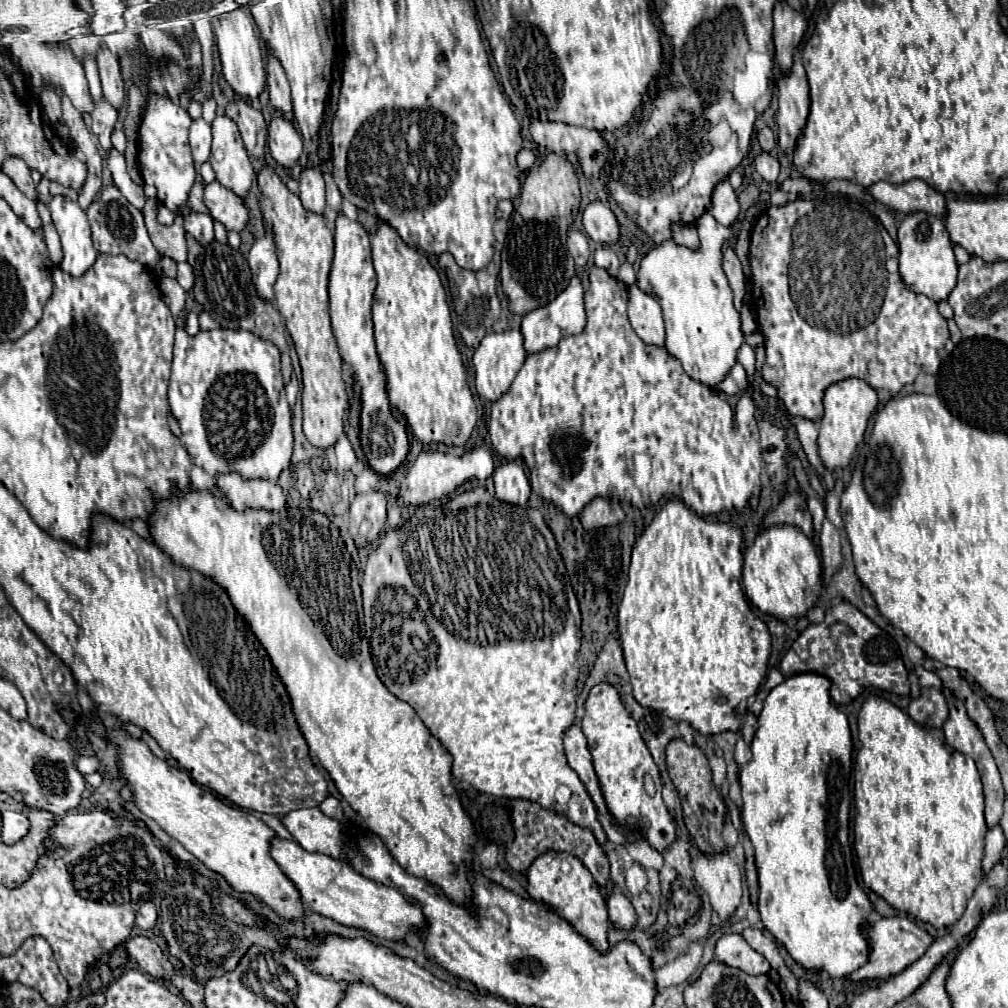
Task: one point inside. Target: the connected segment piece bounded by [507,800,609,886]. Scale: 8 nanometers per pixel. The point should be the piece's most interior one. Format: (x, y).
(535, 832)

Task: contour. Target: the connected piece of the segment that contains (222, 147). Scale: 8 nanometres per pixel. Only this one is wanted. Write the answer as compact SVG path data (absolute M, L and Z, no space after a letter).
M217 114L213 120L213 148L209 158L217 180L233 190L237 196L247 196L255 170L249 154L243 146L237 124L225 114Z

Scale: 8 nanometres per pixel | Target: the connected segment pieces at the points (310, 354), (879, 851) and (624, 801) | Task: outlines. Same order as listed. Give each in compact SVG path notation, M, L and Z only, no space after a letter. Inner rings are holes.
M261 168L259 176L259 190L261 190L261 212L265 220L271 224L271 230L275 234L277 244L277 256L281 264L279 278L275 282L275 306L285 318L285 326L295 342L295 350L299 354L299 362L303 368L303 432L307 440L321 450L331 448L341 436L343 436L343 420L349 410L349 388L343 380L343 360L331 330L329 320L329 296L327 296L327 284L329 284L329 272L333 264L333 234L325 226L325 218L313 212L307 212L299 196L291 194L289 188L281 182L281 178L271 168Z
M869 696L861 710L859 710L859 742L861 748L857 752L855 758L855 822L853 822L853 844L855 844L855 852L859 858L859 866L861 866L861 876L865 886L869 886L875 894L879 894L881 898L885 898L893 908L897 910L905 910L911 916L915 916L921 922L929 922L935 928L943 928L943 926L953 926L961 916L963 910L967 906L967 900L971 898L975 886L981 882L983 878L983 854L985 854L985 834L987 834L987 824L985 824L985 802L983 802L983 790L981 790L981 778L979 772L975 768L975 762L967 756L963 756L961 752L955 752L951 748L945 746L943 740L943 732L941 730L933 730L927 726L919 726L915 724L901 708L893 706L891 702L879 698L879 696Z
M597 684L591 688L589 698L585 702L585 716L583 716L583 734L587 738L587 746L593 758L593 766L599 778L599 786L605 798L605 804L615 818L615 822L629 830L639 832L645 836L645 840L659 852L663 852L675 838L675 822L669 816L663 800L661 800L661 778L659 770L637 730L637 722L627 714L627 710L621 704L621 698L617 690L609 684ZM645 776L651 776L657 794L655 798L649 798L643 786Z

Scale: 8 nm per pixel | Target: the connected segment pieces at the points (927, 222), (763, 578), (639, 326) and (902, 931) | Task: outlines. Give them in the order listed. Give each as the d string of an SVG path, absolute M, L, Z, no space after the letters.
M913 212L905 216L897 232L899 242L899 272L905 284L919 294L929 296L935 302L947 300L949 292L957 284L957 260L953 254L953 242L939 216L925 212Z
M795 526L765 528L745 552L741 584L745 596L759 612L771 614L781 622L803 616L821 592L821 568L813 542Z
M631 284L627 290L629 290L629 322L633 330L643 342L657 342L655 346L663 346L665 328L659 302L651 294L643 292L637 284Z
M909 916L881 918L879 922L869 924L863 930L863 934L869 938L871 956L869 956L869 962L861 970L851 974L851 980L855 980L855 982L863 980L863 978L887 978L887 976L903 972L907 966L917 962L933 942L933 936L927 934L923 928L919 928L913 920L909 920Z

